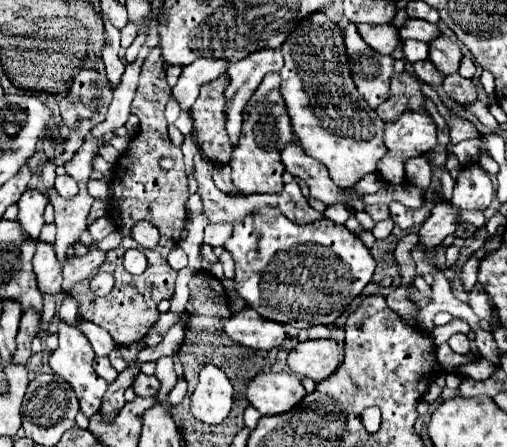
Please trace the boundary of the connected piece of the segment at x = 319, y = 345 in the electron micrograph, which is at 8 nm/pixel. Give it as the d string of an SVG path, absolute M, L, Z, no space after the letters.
M308 339L298 343L288 353L288 365L294 373L310 377L318 383L338 369L338 343L334 339Z

